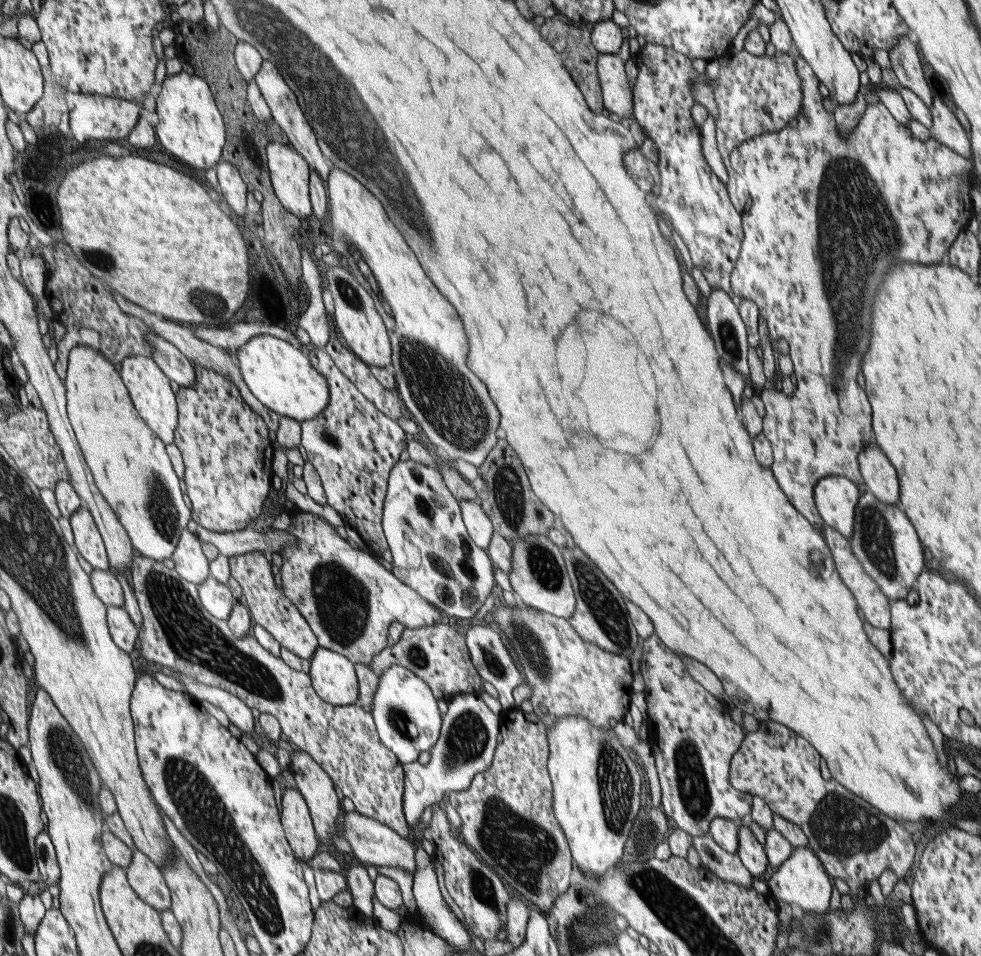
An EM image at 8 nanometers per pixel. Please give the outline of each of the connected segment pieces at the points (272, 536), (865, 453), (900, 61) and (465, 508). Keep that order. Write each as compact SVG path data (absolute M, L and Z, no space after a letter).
M189 520L187 522L187 532L191 534L197 534L197 538L201 540L201 544L209 542L213 544L219 554L231 558L231 556L237 556L237 554L251 554L251 552L279 552L279 546L283 544L293 544L295 538L289 536L287 532L283 530L269 530L259 534L259 532L253 532L253 528L249 530L241 530L241 532L227 532L227 534L221 534L221 532L209 532L205 528L201 528L197 522Z
M869 444L857 454L859 474L863 478L861 490L871 492L879 502L887 506L897 506L899 492L897 492L897 476L891 464L881 456L875 444Z
M903 36L895 44L895 48L889 50L889 60L891 60L891 70L895 72L901 88L907 88L913 94L917 94L923 100L923 104L931 110L935 92L933 92L931 84L925 84L925 80L923 80L917 48Z
M461 498L459 508L461 508L461 520L467 528L467 536L473 538L473 544L485 550L489 546L489 538L493 530L491 520L483 514L483 508L479 508L479 502L475 502L473 498L471 500Z

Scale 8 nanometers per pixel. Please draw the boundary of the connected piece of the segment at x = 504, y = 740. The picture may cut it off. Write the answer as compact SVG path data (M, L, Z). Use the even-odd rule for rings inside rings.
M519 708L501 710L499 714L499 736L491 766L477 774L465 792L449 792L447 802L461 816L461 836L465 844L477 854L477 858L491 868L501 882L507 882L523 902L533 904L543 914L551 908L553 900L569 888L571 874L571 850L565 832L553 814L553 786L547 774L547 744L545 744L545 724L535 720L531 714Z

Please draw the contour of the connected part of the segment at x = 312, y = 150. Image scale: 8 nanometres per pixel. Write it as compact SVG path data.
M263 60L261 66L259 66L259 70L257 70L257 74L255 74L255 78L253 78L253 82L257 84L257 88L259 88L261 96L265 98L267 106L271 108L271 116L273 116L271 120L283 130L283 140L285 140L287 144L291 144L291 146L307 160L307 164L317 170L317 174L321 176L323 184L327 184L327 176L329 176L331 170L329 170L329 166L325 164L325 160L323 160L323 156L321 156L323 152L319 152L315 134L313 134L313 130L311 130L311 126L307 124L307 120L305 120L305 116L303 116L303 112L301 112L301 108L299 108L299 104L297 104L297 98L295 98L295 94L289 90L285 78L279 76L279 72L275 70L275 66L273 66L271 62Z

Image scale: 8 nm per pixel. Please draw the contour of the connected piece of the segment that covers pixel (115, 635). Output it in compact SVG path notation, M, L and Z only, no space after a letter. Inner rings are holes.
M107 606L107 626L113 642L121 650L131 652L137 646L139 628L135 626L133 618L129 616L129 612L125 612L123 606Z

